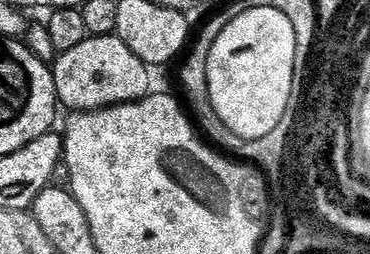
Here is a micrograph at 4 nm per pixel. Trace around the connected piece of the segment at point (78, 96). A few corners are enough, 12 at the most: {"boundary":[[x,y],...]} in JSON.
{"boundary":[[117,35],[58,53],[70,111],[147,96],[151,70]]}

